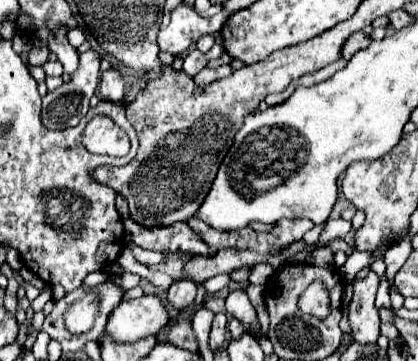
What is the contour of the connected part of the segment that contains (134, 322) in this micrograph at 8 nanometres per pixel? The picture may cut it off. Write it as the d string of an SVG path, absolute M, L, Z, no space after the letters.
M141 296L137 300L123 300L109 316L107 328L105 332L111 334L113 340L117 342L137 342L145 336L155 336L161 328L165 328L171 322L171 316L167 312L167 308L163 306L159 296Z

